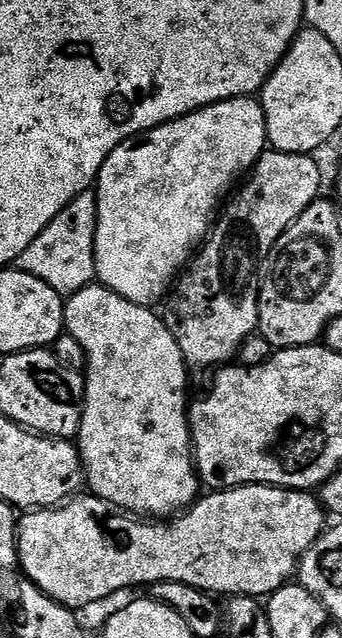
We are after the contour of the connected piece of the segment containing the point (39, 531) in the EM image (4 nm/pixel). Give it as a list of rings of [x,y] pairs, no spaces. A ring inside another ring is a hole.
[[[234,486],[232,490],[216,490],[202,495],[182,516],[172,517],[170,520],[148,520],[143,516],[136,516],[130,512],[124,512],[119,507],[109,504],[105,500],[94,496],[75,496],[63,503],[62,506],[52,506],[50,510],[33,510],[24,513],[19,518],[19,565],[26,578],[45,596],[57,600],[63,606],[80,608],[90,602],[103,602],[130,586],[150,587],[156,582],[184,582],[198,590],[205,590],[212,595],[220,596],[270,596],[282,586],[292,581],[293,575],[298,571],[299,560],[303,553],[325,533],[323,526],[323,514],[325,507],[314,493],[305,490],[284,490],[282,486]]]

